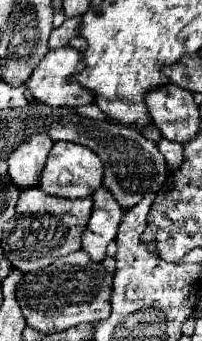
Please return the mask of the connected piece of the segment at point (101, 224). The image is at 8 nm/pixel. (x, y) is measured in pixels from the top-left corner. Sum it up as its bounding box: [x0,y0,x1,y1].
[82,187,122,261]

